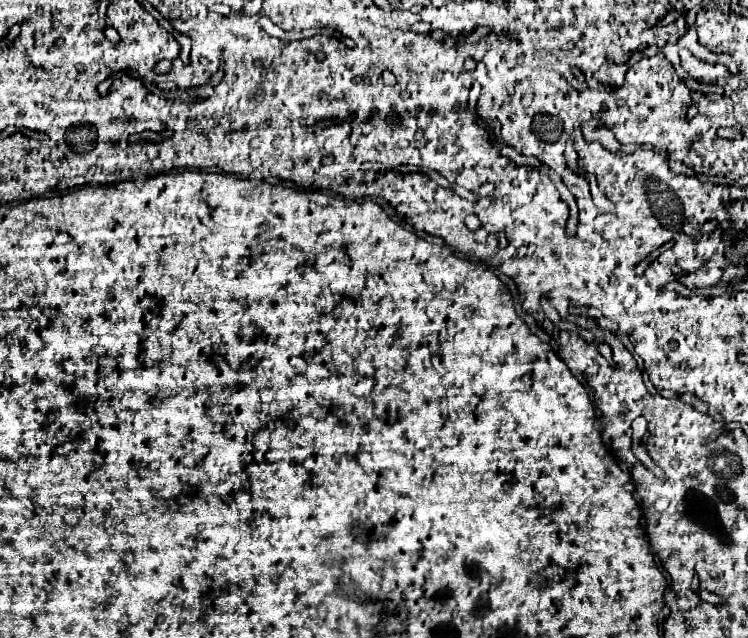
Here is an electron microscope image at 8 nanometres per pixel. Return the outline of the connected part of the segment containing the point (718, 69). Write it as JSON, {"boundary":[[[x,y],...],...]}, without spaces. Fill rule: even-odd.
{"boundary":[[[705,62],[699,64],[699,68],[693,68],[693,71],[687,71],[687,73],[697,79],[698,82],[722,86],[727,84],[728,78],[732,76],[726,66],[718,63],[710,64]]]}

